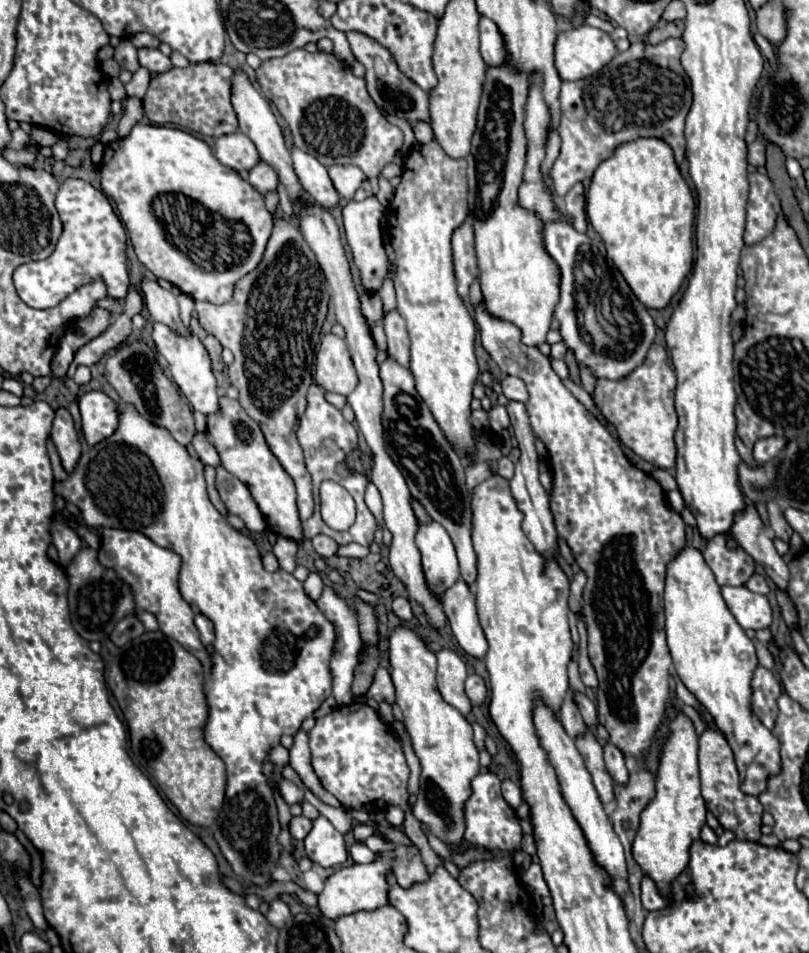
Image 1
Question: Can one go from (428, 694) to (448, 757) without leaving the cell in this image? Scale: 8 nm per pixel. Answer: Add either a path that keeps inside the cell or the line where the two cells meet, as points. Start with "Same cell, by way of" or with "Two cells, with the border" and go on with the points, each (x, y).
Same cell, by way of (437, 736), (448, 751)

